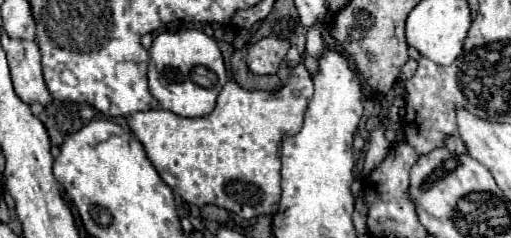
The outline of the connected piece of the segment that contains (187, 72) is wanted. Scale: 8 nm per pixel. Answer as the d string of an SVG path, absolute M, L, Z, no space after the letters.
M181 29L177 33L161 31L149 49L149 91L163 109L181 117L203 117L215 109L215 99L227 83L225 63L215 39L199 29Z

